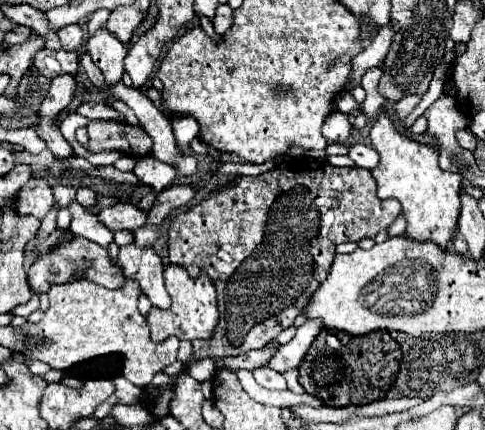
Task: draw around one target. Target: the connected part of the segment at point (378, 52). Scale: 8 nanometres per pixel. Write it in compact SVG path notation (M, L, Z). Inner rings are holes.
M389 21L383 29L379 29L379 33L377 33L375 39L371 41L371 45L369 45L363 53L359 53L359 57L353 59L353 75L351 75L351 83L349 83L347 89L359 85L363 73L365 73L367 69L371 69L371 67L377 67L377 65L385 59L393 35L395 35L395 31L393 31L393 25L391 25L391 21Z

